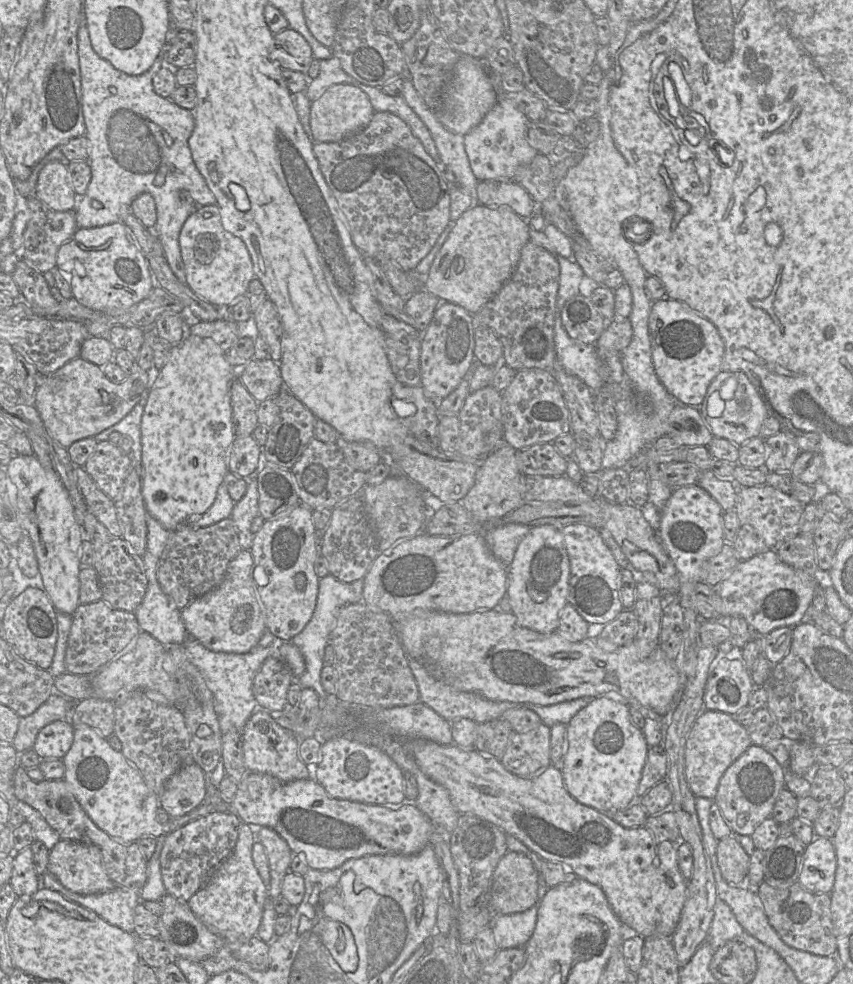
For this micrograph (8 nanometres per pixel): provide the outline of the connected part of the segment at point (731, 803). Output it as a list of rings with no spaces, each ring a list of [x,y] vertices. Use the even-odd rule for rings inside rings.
[[[752,744],[720,779],[713,799],[733,832],[751,835],[758,825],[769,818],[779,793],[785,788],[786,769],[762,746]]]

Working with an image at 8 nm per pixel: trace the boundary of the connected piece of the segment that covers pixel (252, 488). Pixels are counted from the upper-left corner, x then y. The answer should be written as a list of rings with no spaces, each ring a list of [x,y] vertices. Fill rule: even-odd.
[[[258,470],[252,475],[243,478],[247,481],[247,489],[244,496],[235,502],[230,518],[238,529],[241,547],[243,550],[250,550],[254,539],[251,524],[254,518],[259,515],[259,495],[257,489]]]

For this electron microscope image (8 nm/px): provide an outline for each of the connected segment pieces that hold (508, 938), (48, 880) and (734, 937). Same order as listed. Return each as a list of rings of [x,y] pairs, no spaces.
[[[539,877],[538,900],[531,908],[519,913],[495,916],[490,927],[499,950],[525,946],[534,932],[537,912],[548,888],[544,879]]]
[[[48,870],[40,876],[39,890],[44,888],[59,892],[126,932],[134,930],[134,909],[142,901],[138,890],[117,886],[107,892],[82,895],[66,889]]]
[[[721,898],[714,905],[714,916],[707,933],[706,940],[718,948],[728,941],[737,941],[751,935],[737,921],[730,906]]]

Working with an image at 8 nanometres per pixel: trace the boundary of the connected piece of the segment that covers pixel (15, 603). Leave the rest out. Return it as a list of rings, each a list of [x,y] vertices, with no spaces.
[[[27,587],[6,607],[2,619],[2,636],[28,662],[49,669],[58,639],[57,610],[44,589]]]

